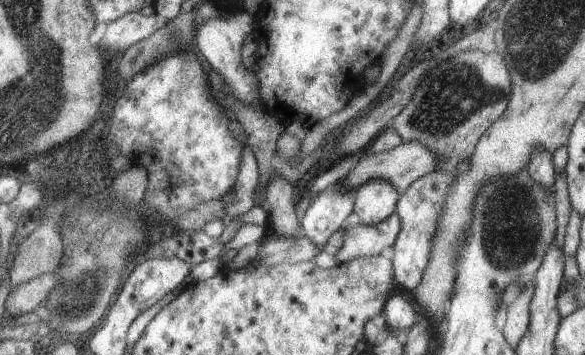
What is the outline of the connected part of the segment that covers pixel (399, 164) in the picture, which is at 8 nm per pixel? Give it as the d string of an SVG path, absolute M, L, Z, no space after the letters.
M412 139L402 142L389 151L371 154L367 156L364 152L360 157L359 164L355 169L349 172L343 179L341 185L346 190L355 190L359 186L365 185L369 180L376 180L377 178L389 180L402 193L412 185L416 179L424 175L431 174L433 170L440 166L441 156L427 147L422 141Z

